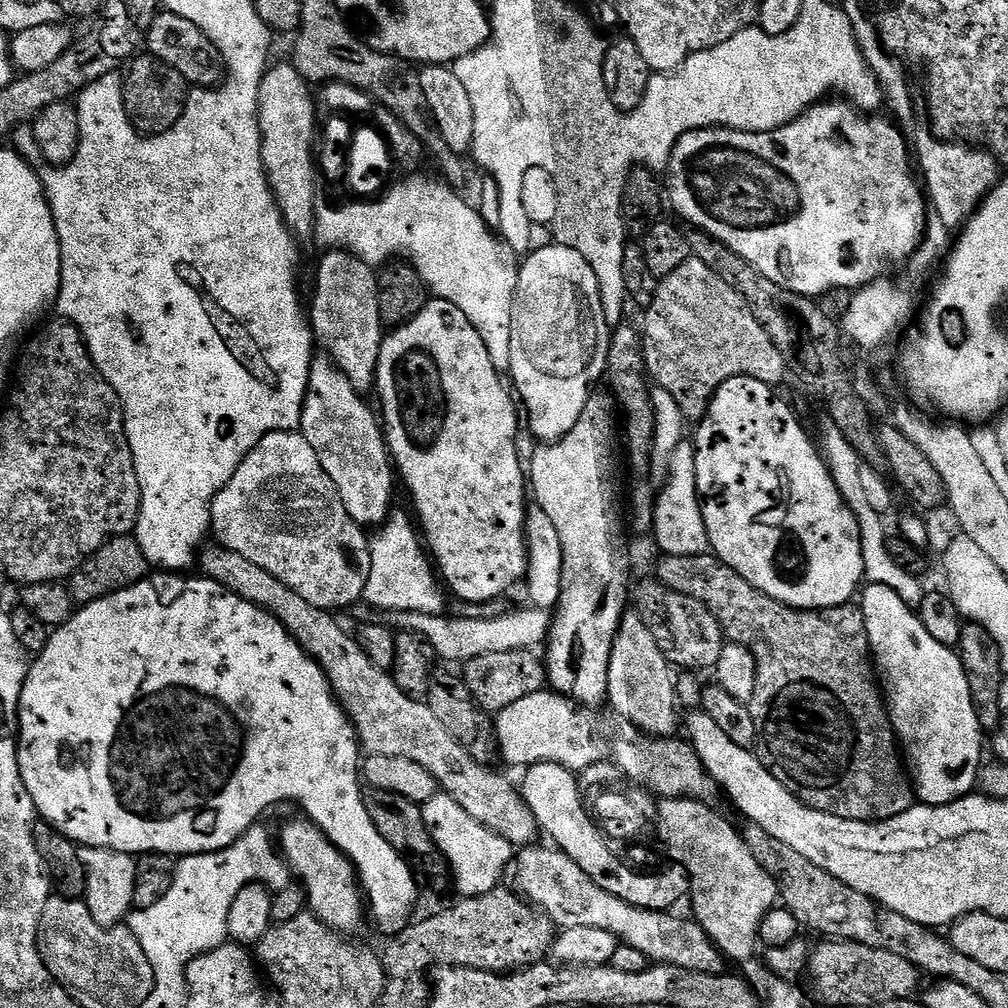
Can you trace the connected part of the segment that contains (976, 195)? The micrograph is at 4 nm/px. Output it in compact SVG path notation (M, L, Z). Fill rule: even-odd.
M928 130L917 134L916 144L914 140L914 160L922 177L927 203L931 211L932 208L936 211L936 216L944 228L963 229L1002 176L1001 161L991 152L963 142L942 140Z

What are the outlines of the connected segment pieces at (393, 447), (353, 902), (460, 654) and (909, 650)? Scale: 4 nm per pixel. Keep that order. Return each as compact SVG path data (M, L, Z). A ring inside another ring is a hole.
M433 299L408 324L391 329L380 343L380 357L376 367L374 388L377 393L380 391L381 409L379 408L379 411L382 413L382 427L384 440L388 443L388 455L392 458L399 479L400 476L404 479L404 484L408 487L409 494L412 495L412 504L416 507L417 514L420 515L421 525L419 524L419 527L422 529L427 551L438 569L439 579L444 584L448 583L449 590L465 605L485 604L491 600L501 599L505 595L503 592L508 592L515 586L516 580L523 581L525 579L528 570L528 547L524 545L526 468L525 465L524 468L520 465L520 456L516 453L517 405L510 392L510 397L508 397L508 392L500 380L503 380L501 373L497 372L478 330L474 330L474 326L466 318L466 314L462 314L462 310L458 310L458 306L445 300Z
M307 819L292 820L284 828L284 848L282 844L282 855L284 863L290 869L295 879L298 881L304 893L308 895L308 908L312 915L317 916L322 923L328 928L333 928L335 932L341 934L352 934L348 932L356 932L363 922L364 916L366 920L366 904L363 899L356 900L356 892L358 896L358 877L356 869L352 867L352 861L344 855L340 849L335 848L326 838L326 834L322 834L322 830Z
M524 606L521 612L506 610L503 615L489 620L480 618L458 618L447 620L444 614L430 615L426 613L391 613L390 621L393 629L401 632L413 632L423 639L425 645L433 653L436 652L444 660L460 660L467 662L474 658L482 658L482 654L506 654L510 650L536 650L547 641L548 630L552 627L552 616L547 608Z
M868 584L863 592L858 607L864 611L878 683L914 781L915 795L921 804L952 804L976 788L976 775L982 767L982 729L978 714L974 714L966 670L962 670L953 649L930 638L930 630L926 630L913 605L902 602L890 586Z

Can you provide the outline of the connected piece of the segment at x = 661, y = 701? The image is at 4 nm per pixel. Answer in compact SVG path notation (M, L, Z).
M635 614L625 615L620 623L614 646L611 648L607 686L606 698L609 707L645 735L652 738L668 738L675 733L672 731L676 728L678 701L673 669L658 650L658 644L650 630L646 630L640 617Z

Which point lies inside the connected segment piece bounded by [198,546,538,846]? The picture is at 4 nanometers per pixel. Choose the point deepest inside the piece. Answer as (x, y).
(388, 723)

